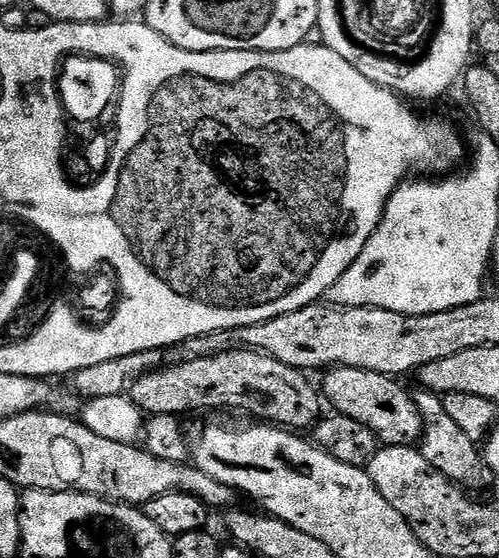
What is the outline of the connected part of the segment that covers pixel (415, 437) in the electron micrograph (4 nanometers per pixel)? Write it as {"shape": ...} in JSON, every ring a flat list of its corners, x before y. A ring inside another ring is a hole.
{"shape":[[336,366,325,371,326,379,320,382,320,390,325,401,330,402,335,411,348,420,360,420,372,432,376,432,382,446,417,447,422,440,422,413,414,402,413,393,401,386,397,377,368,372,364,368]]}

